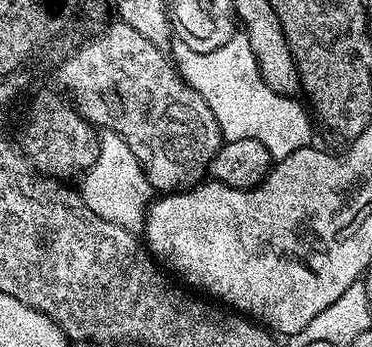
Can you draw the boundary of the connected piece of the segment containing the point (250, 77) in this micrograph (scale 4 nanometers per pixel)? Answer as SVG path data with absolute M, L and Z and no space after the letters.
M244 34L234 35L230 42L211 53L193 53L192 60L195 81L214 80L212 107L223 141L243 140L246 132L250 132L250 138L264 142L269 152L278 152L274 144L286 144L282 152L287 154L292 154L290 148L294 150L294 144L311 143L311 139L306 136L306 126L312 122L307 109L303 105L302 109L293 95L276 93L265 84L256 58L249 48L249 40Z

